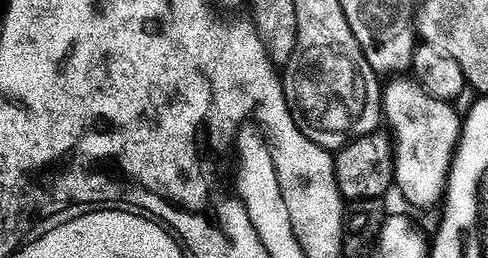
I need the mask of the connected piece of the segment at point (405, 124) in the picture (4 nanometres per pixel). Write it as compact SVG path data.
M397 83L383 96L382 114L391 122L396 145L395 187L415 207L431 207L448 191L448 180L461 140L461 115L452 104L434 99L422 86Z

